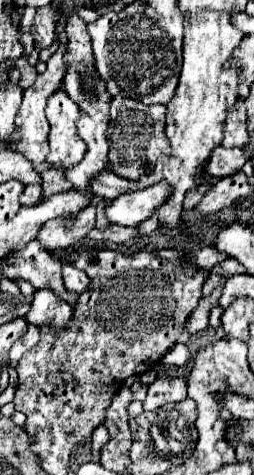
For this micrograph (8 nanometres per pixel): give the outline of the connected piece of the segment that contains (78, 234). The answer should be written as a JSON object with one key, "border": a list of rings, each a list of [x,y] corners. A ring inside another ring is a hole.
{"border":[[[98,198],[74,218],[54,218],[46,222],[38,234],[38,242],[46,250],[68,248],[80,242],[96,226],[96,202]]]}

